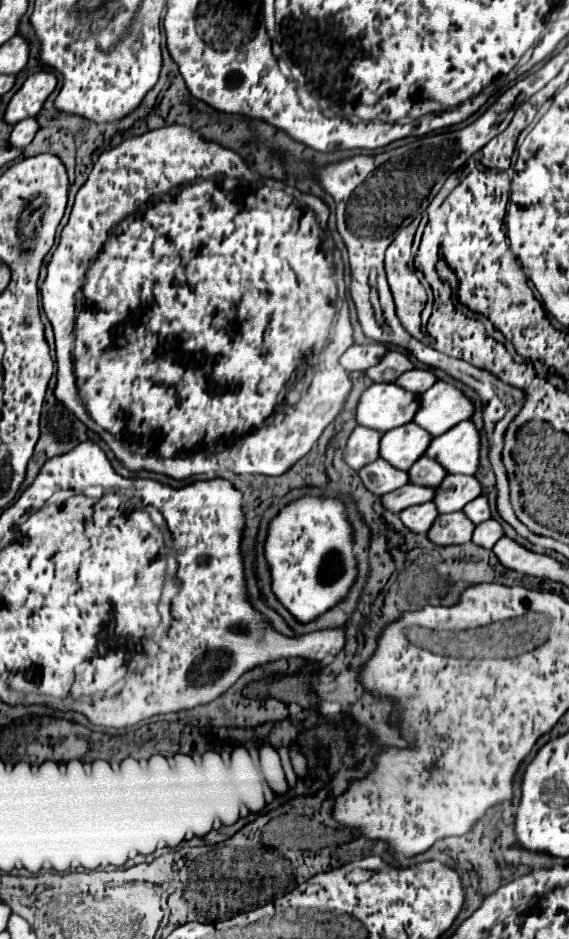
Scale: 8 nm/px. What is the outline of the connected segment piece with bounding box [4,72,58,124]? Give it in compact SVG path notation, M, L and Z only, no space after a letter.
M50 72L32 74L10 100L4 114L6 122L16 124L28 116L36 116L42 110L46 98L54 92L56 84L58 84L58 78Z

